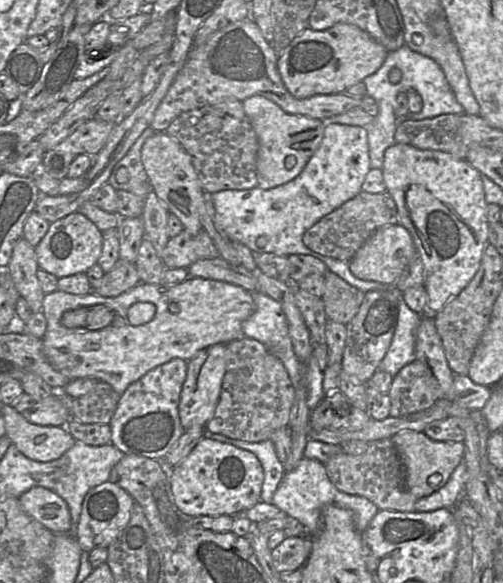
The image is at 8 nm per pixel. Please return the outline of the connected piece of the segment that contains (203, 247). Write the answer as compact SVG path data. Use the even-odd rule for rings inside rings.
M204 229L196 235L183 230L170 238L163 253L166 268L188 268L200 259L219 257L217 247Z

